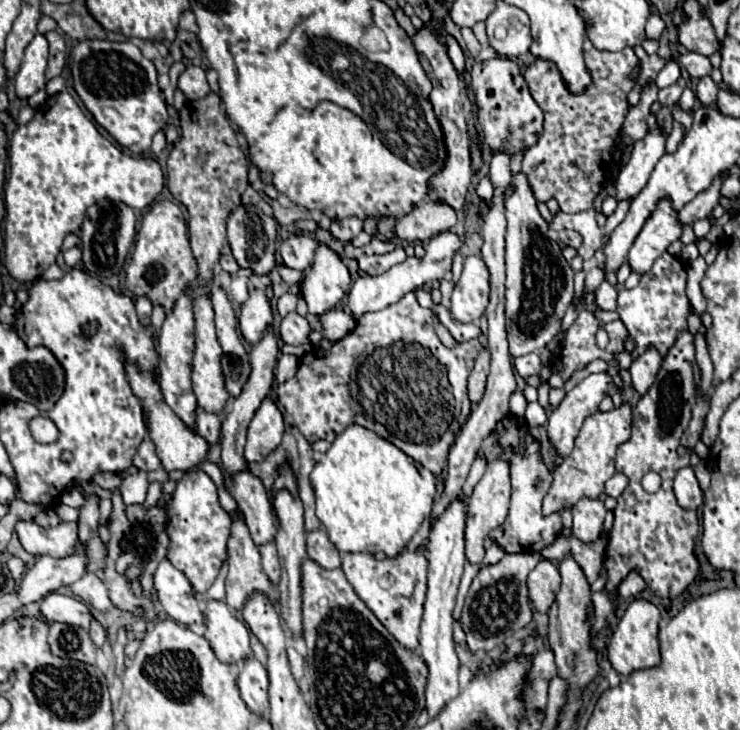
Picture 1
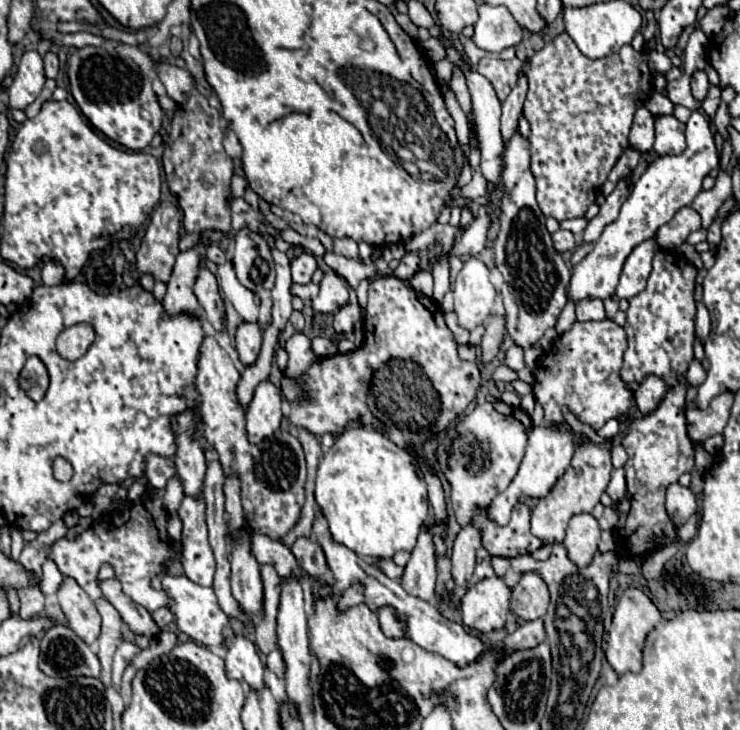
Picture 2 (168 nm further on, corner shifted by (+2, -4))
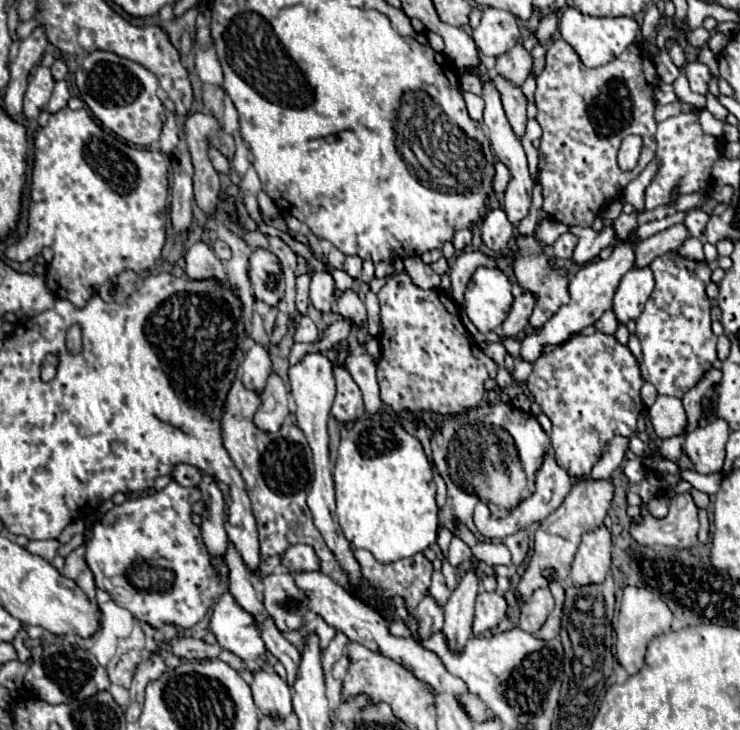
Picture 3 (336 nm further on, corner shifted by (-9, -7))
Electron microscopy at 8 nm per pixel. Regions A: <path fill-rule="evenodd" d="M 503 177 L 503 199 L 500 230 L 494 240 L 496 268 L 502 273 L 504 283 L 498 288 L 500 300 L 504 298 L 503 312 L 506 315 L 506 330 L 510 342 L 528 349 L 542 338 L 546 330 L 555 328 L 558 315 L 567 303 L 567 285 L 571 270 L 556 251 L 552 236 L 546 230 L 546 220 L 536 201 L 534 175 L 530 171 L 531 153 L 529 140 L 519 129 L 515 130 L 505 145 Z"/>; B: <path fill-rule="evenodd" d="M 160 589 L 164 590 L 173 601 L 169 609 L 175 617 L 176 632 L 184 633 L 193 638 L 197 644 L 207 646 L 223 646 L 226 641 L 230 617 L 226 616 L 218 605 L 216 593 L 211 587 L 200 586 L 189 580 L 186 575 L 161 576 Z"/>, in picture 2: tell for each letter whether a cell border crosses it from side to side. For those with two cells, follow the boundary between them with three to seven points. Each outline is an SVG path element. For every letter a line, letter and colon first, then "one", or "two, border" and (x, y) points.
A: one
B: one

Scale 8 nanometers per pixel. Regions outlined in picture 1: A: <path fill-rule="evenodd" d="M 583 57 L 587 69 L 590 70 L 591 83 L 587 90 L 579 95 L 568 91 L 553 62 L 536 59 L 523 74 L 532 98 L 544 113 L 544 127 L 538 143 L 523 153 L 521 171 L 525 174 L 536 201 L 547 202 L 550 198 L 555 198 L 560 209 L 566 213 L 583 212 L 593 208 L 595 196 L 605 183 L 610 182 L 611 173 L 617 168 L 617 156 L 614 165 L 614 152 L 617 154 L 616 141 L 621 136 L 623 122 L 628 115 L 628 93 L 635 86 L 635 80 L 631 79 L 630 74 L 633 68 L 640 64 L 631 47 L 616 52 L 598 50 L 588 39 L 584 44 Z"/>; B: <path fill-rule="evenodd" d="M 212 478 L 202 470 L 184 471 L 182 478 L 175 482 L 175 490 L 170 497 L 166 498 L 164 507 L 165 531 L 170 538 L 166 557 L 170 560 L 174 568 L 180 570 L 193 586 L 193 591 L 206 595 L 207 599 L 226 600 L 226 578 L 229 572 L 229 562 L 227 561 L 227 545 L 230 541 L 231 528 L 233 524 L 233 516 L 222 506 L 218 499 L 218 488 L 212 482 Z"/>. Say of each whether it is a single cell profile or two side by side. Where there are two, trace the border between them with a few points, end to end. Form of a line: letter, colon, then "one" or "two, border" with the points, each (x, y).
A: one
B: two, border (226, 558), (222, 562), (213, 582), (205, 592), (206, 594)

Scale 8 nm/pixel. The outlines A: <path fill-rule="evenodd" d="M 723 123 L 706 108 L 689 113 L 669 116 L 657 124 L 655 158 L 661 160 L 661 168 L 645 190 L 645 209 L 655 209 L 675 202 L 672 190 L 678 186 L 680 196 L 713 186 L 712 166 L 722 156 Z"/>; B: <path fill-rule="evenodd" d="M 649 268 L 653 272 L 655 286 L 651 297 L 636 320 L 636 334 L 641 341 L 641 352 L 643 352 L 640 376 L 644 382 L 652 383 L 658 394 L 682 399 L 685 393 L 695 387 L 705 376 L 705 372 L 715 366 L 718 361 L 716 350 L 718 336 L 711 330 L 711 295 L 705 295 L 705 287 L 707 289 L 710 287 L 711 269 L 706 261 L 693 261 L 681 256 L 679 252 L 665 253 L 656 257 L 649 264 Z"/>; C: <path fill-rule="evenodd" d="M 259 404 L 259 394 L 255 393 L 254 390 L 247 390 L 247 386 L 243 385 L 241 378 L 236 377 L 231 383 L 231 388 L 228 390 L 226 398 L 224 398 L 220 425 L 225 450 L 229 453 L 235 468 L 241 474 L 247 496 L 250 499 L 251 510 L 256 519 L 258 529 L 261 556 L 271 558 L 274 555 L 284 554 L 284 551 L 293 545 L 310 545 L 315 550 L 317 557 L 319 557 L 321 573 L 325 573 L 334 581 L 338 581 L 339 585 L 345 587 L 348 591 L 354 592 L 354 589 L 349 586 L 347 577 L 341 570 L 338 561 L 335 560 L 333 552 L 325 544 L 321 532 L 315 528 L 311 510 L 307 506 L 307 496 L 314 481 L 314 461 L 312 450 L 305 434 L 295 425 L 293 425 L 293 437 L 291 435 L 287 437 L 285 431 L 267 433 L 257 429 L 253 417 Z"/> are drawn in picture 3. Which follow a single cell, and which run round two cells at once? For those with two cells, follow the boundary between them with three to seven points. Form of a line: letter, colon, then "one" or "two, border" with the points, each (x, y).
A: two, border (698, 110), (697, 115), (701, 129), (708, 135), (721, 139)
B: one
C: one

